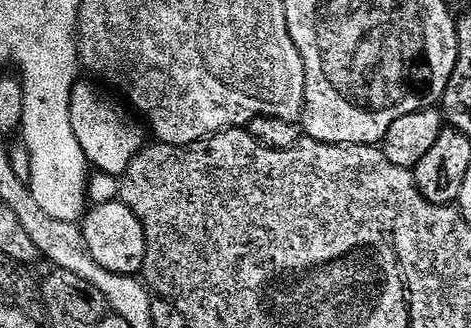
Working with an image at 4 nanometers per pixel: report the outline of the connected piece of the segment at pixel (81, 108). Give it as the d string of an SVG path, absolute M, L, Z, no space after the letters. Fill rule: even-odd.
M76 80L71 92L69 115L73 123L73 135L77 135L77 143L81 143L81 151L85 151L88 166L92 170L108 173L110 177L122 178L129 163L133 163L136 155L145 148L144 126L130 112L127 114L113 98L106 97L98 89L98 84L83 80Z

